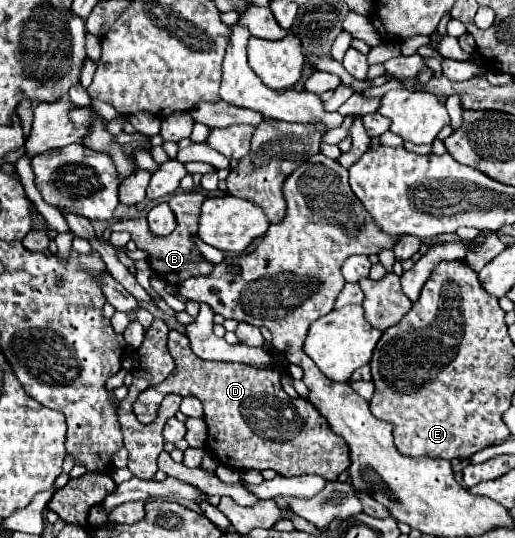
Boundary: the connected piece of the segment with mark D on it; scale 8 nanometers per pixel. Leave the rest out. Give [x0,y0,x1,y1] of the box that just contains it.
[135,330,349,480]

